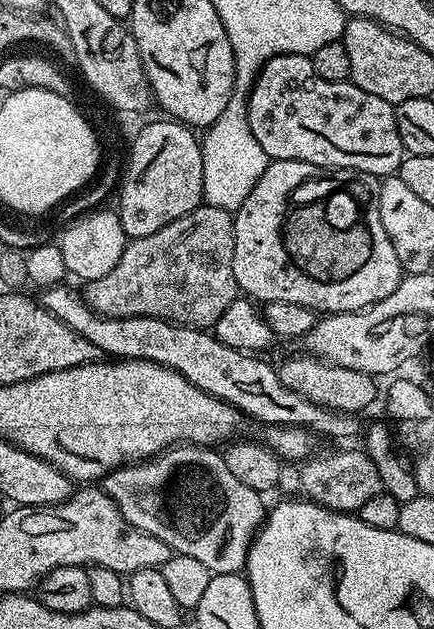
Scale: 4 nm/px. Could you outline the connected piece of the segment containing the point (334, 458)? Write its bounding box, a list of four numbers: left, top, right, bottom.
[299,446,384,514]

